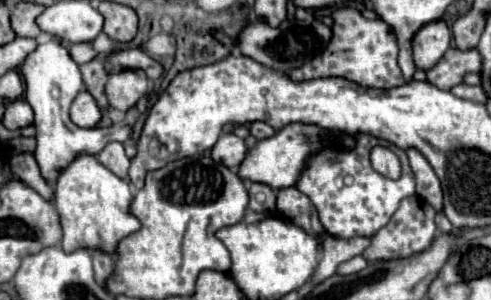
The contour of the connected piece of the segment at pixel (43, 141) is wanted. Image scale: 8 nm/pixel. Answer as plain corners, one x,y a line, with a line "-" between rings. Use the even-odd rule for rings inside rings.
50,38
48,42
40,42
36,46
34,52
30,52
26,56
26,60
20,64
20,76
24,80
26,86
26,102
32,106
34,110
34,128
36,128
36,162
44,174
44,178
48,182
56,180
56,174
68,166
68,162
72,162
72,158
80,152
86,154
98,154
108,142
126,142
132,124
136,122
136,118
146,110
146,104
150,100
150,92
144,94
144,98
126,114
122,114
122,118
112,120
112,126
108,128
78,128
76,124
70,122
68,118
68,108
70,102
74,100
74,96
80,92
82,86
82,74
78,64
72,60
70,50
58,40
58,38

